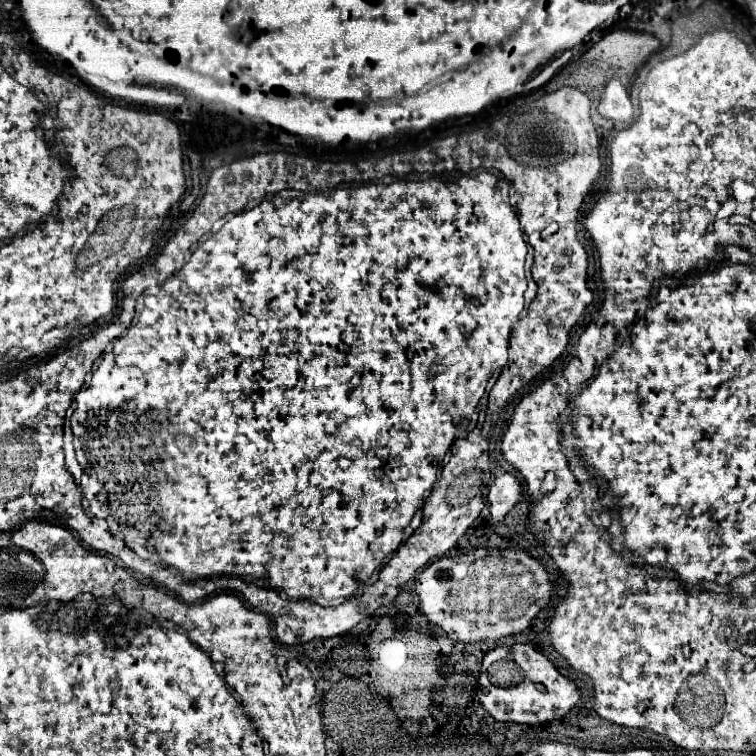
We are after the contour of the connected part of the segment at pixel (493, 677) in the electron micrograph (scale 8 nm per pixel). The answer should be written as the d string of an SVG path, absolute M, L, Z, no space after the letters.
M533 645L495 647L487 651L477 677L479 701L497 721L539 725L567 715L579 701L581 691L573 679L563 677L555 665Z

